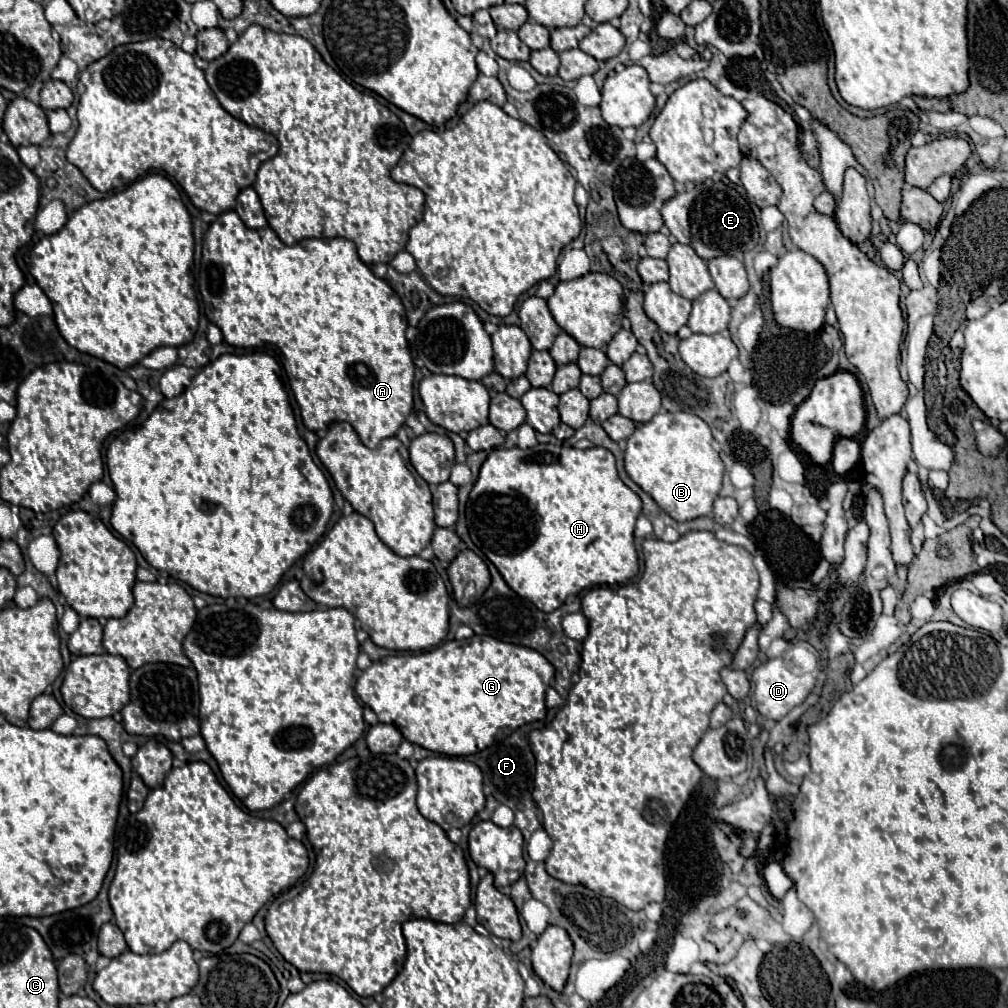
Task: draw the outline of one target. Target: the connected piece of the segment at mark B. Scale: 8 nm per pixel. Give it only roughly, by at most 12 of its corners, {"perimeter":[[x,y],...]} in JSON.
{"perimeter":[[661,411],[627,439],[629,477],[675,521],[711,515],[711,429]]}

